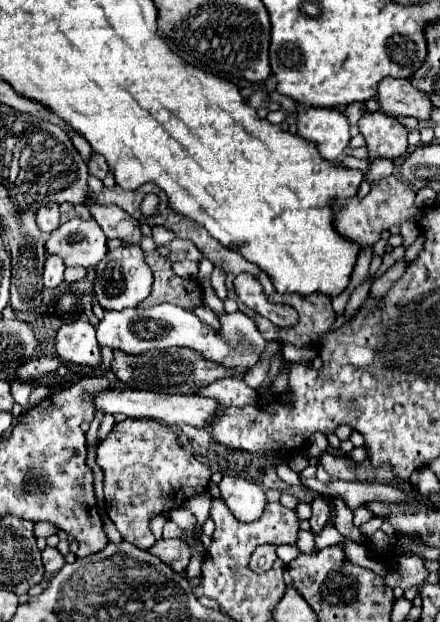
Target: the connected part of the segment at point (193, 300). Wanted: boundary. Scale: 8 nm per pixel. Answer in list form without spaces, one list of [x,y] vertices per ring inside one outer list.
[[[155,251],[145,253],[145,261],[155,275],[155,283],[153,283],[151,295],[141,303],[143,309],[159,305],[159,303],[175,303],[183,307],[185,311],[193,313],[193,309],[201,305],[199,293],[189,291],[189,283],[199,283],[197,279],[183,279],[175,275],[171,269],[171,261],[167,257],[161,257]]]

